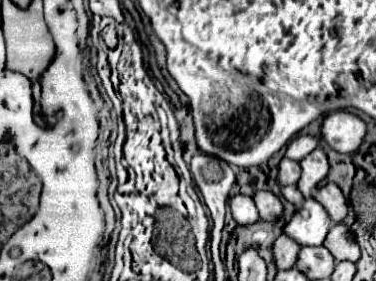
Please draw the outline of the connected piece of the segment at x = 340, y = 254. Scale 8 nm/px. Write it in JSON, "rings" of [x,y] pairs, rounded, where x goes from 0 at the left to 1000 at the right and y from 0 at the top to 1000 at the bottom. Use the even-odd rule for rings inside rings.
{"rings":[[[891,801],[875,815],[859,879],[875,886],[875,900],[891,915],[891,929],[934,929],[944,936],[955,922],[955,872],[944,865],[928,808]]]}

